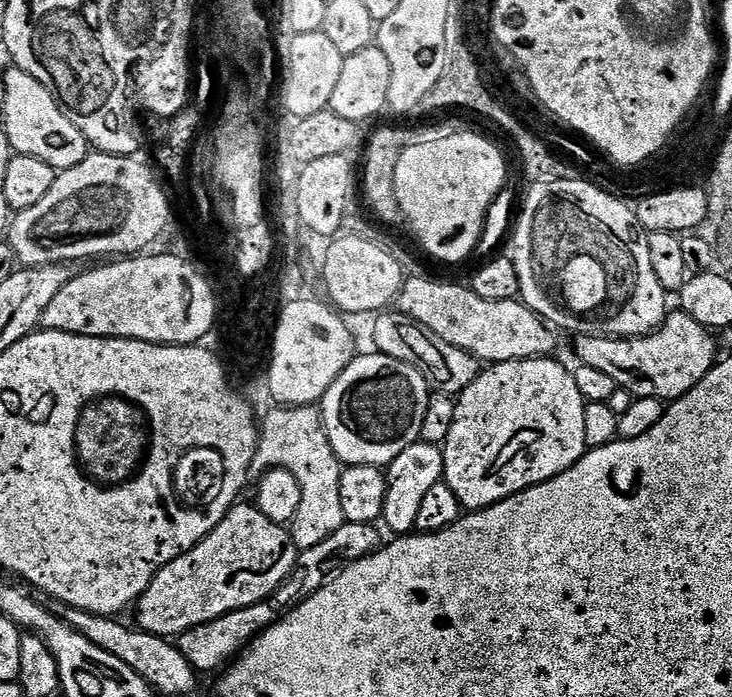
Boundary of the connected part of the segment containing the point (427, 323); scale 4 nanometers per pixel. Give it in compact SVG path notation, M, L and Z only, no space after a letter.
M408 276L399 285L394 304L403 315L414 318L423 328L446 338L452 346L466 349L484 362L548 358L555 353L552 352L556 348L555 334L519 299L478 298L478 294L465 285L463 288L460 284L447 284L428 276Z

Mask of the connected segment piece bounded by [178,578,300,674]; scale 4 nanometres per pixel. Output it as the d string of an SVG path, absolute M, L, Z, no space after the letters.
M289 578L276 589L274 595L267 602L251 604L249 608L239 608L237 612L227 612L217 620L199 624L180 633L178 637L180 653L192 663L197 673L204 674L211 668L221 667L220 669L223 669L245 645L252 641L257 634L263 632L273 620L277 619L281 610L297 603L296 591L299 588L300 584L296 578Z

